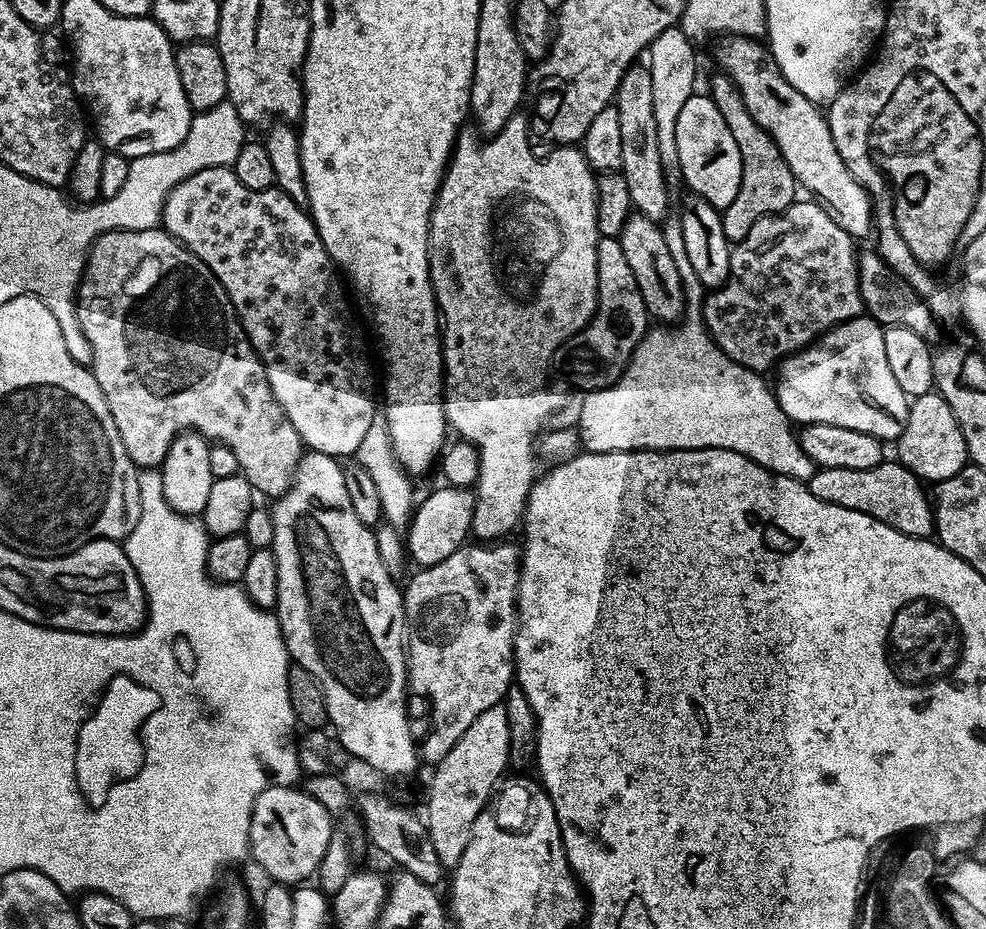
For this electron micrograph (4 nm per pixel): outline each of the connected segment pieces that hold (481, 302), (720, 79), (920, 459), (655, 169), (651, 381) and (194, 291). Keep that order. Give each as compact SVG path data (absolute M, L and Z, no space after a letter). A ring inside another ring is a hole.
M517 114L502 126L500 132L481 139L471 136L468 130L461 131L452 158L446 169L446 175L436 195L428 231L428 273L432 292L436 296L436 307L442 321L442 351L444 353L444 417L451 431L457 437L468 440L480 451L480 476L476 479L474 491L476 505L472 519L471 535L480 542L500 542L507 532L521 527L524 507L533 484L538 479L536 456L538 460L538 437L532 428L524 428L524 392L535 387L540 381L541 368L553 349L567 345L571 336L579 337L586 325L596 315L600 298L600 279L598 278L598 242L601 240L598 230L598 194L596 193L597 173L588 165L583 151L576 146L556 146L549 156L535 156L532 144L528 141L528 120L524 114Z
M719 74L712 80L710 95L714 106L718 106L718 114L726 118L726 126L730 126L730 134L734 134L734 142L738 142L738 150L742 154L742 182L738 195L730 206L722 210L723 233L729 243L735 244L744 240L751 226L764 215L781 212L791 205L797 197L798 183L790 166L779 152L774 138L754 122L750 110L746 110L746 102L742 100L740 88L727 74Z
M935 390L915 397L909 403L906 426L900 439L895 441L894 448L899 463L906 465L924 482L954 478L954 474L958 474L958 470L962 470L969 463L966 438L962 438L958 418L954 418L954 410L950 410L950 406Z
M633 63L626 70L622 82L614 97L614 107L618 110L618 118L622 129L622 166L620 173L626 178L626 186L630 190L630 202L633 209L646 218L657 222L669 219L668 215L668 180L662 162L662 153L658 150L658 122L654 122L654 90L650 87L650 74L643 63Z
M699 311L687 313L686 318L671 326L656 326L644 333L642 342L632 354L632 361L628 364L627 370L621 374L616 383L609 388L598 388L587 393L588 396L580 404L580 443L589 452L669 452L670 450L694 450L695 448L717 448L718 450L734 450L779 476L794 478L795 480L807 481L815 474L816 461L811 455L804 453L804 448L800 445L800 440L796 437L797 429L793 421L788 419L788 415L782 410L780 403L776 401L776 393L764 381L765 377L758 372L752 372L746 366L734 362L723 352L718 345L712 341L712 336L708 333L708 327L704 325Z
M157 226L150 230L114 230L104 232L88 251L88 261L84 264L84 275L80 278L80 287L76 290L76 317L80 323L82 334L86 342L90 342L92 364L96 373L96 381L106 398L106 406L110 406L110 414L114 414L114 426L118 426L118 434L122 438L122 446L126 446L126 454L136 463L137 469L156 470L164 463L166 454L170 450L170 442L175 436L185 430L199 432L205 440L230 446L238 458L240 472L253 489L264 496L279 498L292 487L292 479L296 477L296 468L306 449L300 439L298 430L286 418L286 410L274 398L270 390L270 382L266 378L266 370L259 356L256 354L248 335L236 317L234 306L218 278L209 270L200 259L175 240L163 227Z

